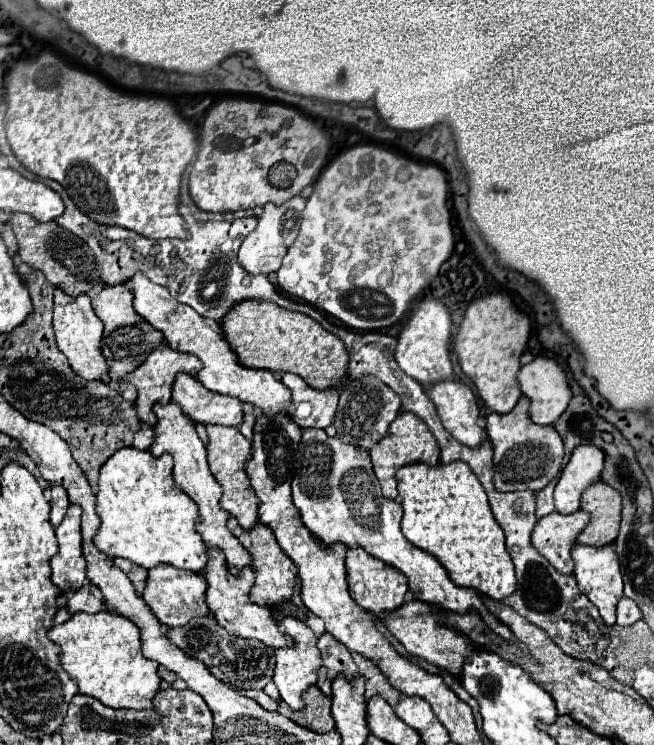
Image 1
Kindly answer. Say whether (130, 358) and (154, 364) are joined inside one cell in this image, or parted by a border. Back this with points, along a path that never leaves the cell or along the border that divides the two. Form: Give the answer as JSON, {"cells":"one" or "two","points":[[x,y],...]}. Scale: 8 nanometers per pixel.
{"cells":"two","points":[[125,377],[138,368],[158,345]]}

